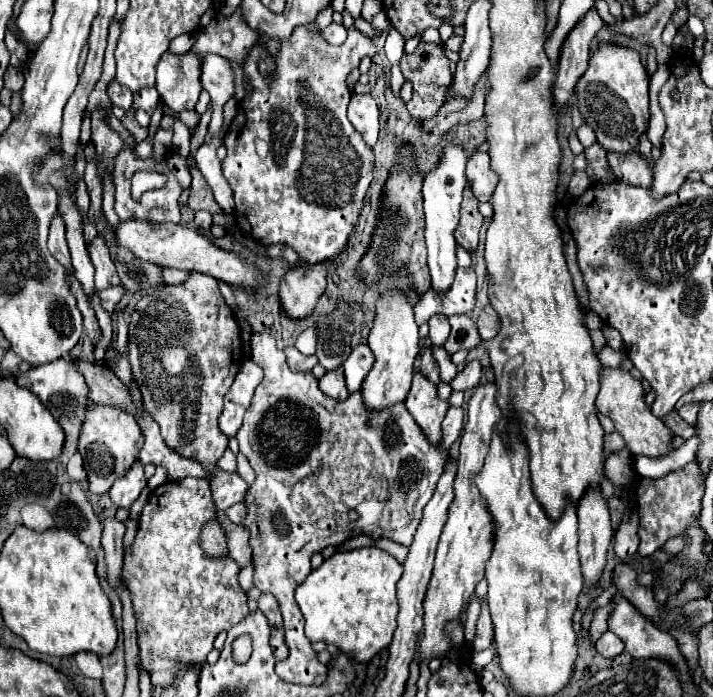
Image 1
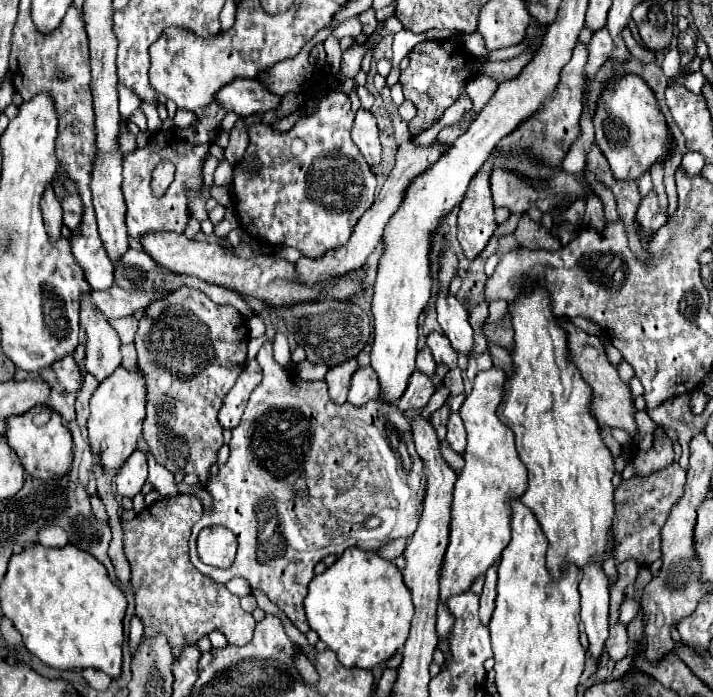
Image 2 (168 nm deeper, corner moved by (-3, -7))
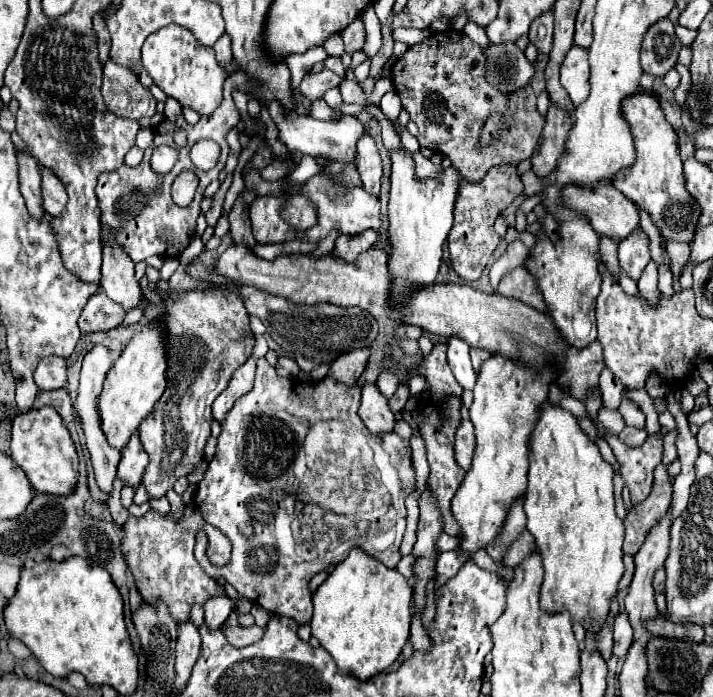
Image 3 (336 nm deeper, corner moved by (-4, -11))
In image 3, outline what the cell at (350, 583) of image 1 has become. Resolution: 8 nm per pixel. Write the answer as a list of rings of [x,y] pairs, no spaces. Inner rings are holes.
[[[353,549],[313,593],[311,633],[333,655],[339,673],[371,679],[399,657],[409,639],[411,595],[413,589],[401,573],[365,555],[363,549]]]

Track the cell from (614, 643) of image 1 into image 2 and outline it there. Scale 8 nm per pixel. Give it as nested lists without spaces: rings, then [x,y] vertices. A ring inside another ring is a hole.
[[[616,623],[610,627],[610,637],[606,641],[606,651],[610,655],[610,659],[620,661],[622,657],[628,655],[630,651],[630,639],[626,633],[626,627],[622,623]]]

